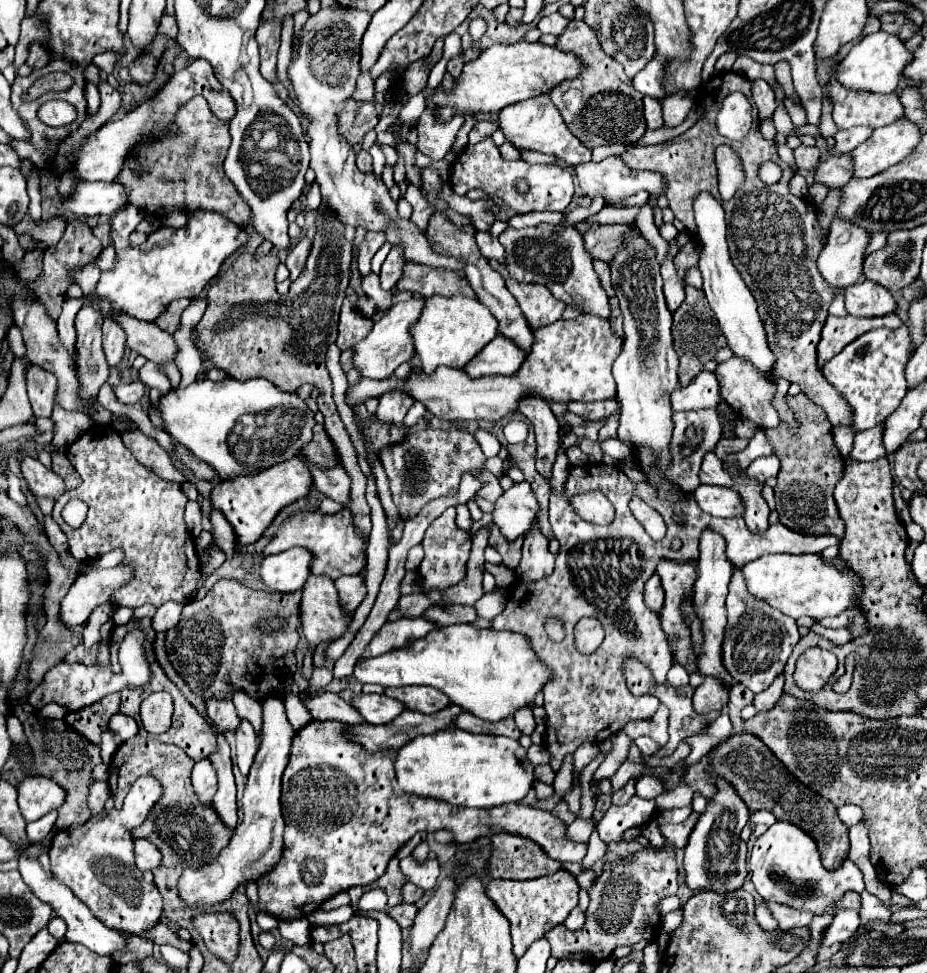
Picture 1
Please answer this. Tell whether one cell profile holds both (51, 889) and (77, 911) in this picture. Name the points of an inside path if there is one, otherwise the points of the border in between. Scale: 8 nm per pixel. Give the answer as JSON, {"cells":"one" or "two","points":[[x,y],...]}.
{"cells":"one","points":[[65,901]]}

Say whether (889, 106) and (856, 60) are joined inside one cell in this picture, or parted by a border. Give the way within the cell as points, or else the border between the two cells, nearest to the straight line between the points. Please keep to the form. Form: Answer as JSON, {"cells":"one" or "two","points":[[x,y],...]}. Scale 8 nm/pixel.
{"cells":"two","points":[[840,62],[838,79],[839,82],[843,84],[843,86],[855,90],[866,90],[869,92],[876,93],[895,92]]}

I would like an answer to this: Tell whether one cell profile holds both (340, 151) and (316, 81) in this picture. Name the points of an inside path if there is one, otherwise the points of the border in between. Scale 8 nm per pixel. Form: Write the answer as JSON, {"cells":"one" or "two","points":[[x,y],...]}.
{"cells":"one","points":[[330,118]]}

